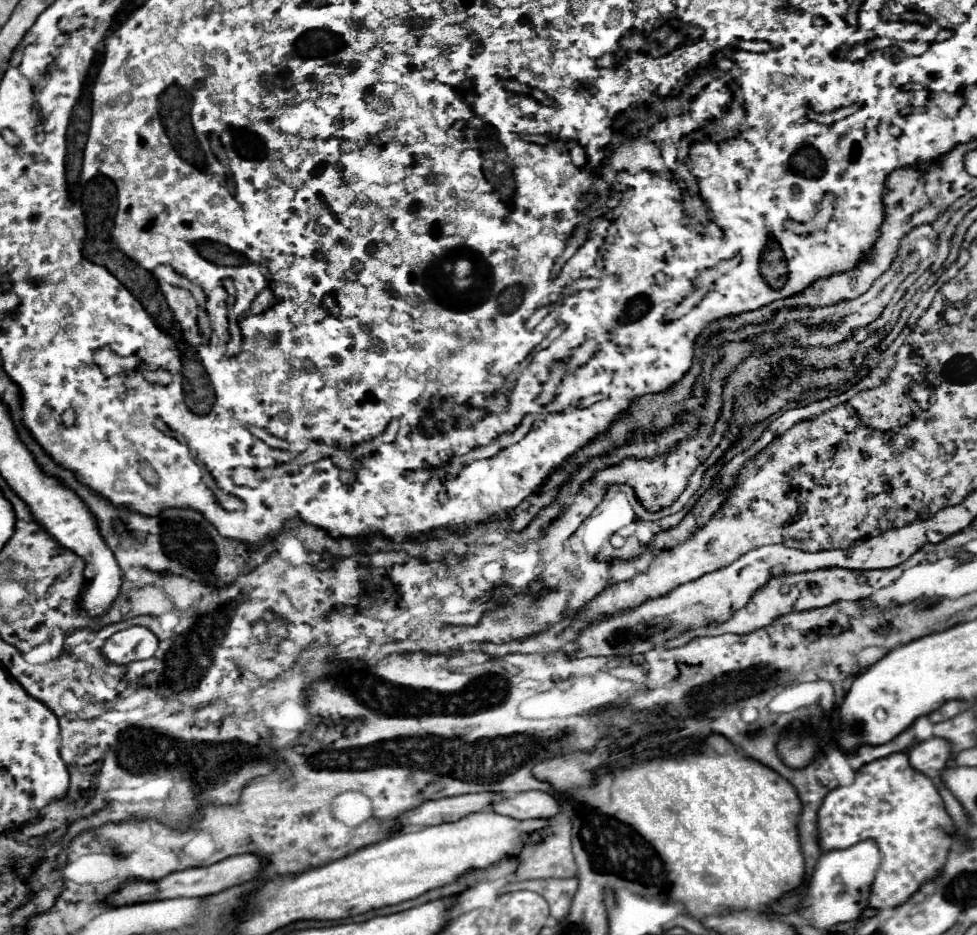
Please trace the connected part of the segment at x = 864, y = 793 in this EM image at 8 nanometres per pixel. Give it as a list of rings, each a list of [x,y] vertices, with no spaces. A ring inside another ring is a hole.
[[[890,755],[880,761],[872,761],[872,765],[864,765],[858,771],[858,777],[852,785],[830,791],[826,803],[820,807],[818,829],[820,829],[822,851],[846,849],[864,839],[874,839],[878,843],[878,849],[882,853],[882,863],[880,869],[876,871],[876,879],[870,893],[870,907],[874,909],[898,907],[906,903],[920,889],[924,881],[938,875],[938,869],[944,865],[948,855],[948,841],[952,847],[956,833],[954,823],[944,809],[942,797],[938,795],[936,789],[926,789],[926,775],[912,769],[906,755]]]

